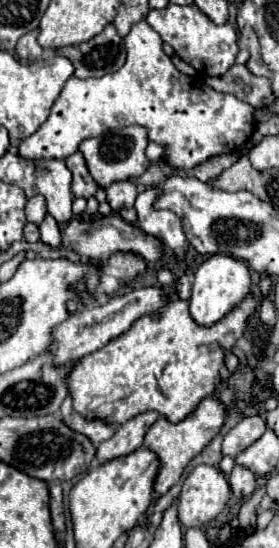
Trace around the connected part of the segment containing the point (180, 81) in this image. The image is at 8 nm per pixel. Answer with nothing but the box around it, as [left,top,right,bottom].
[19,22,255,170]

